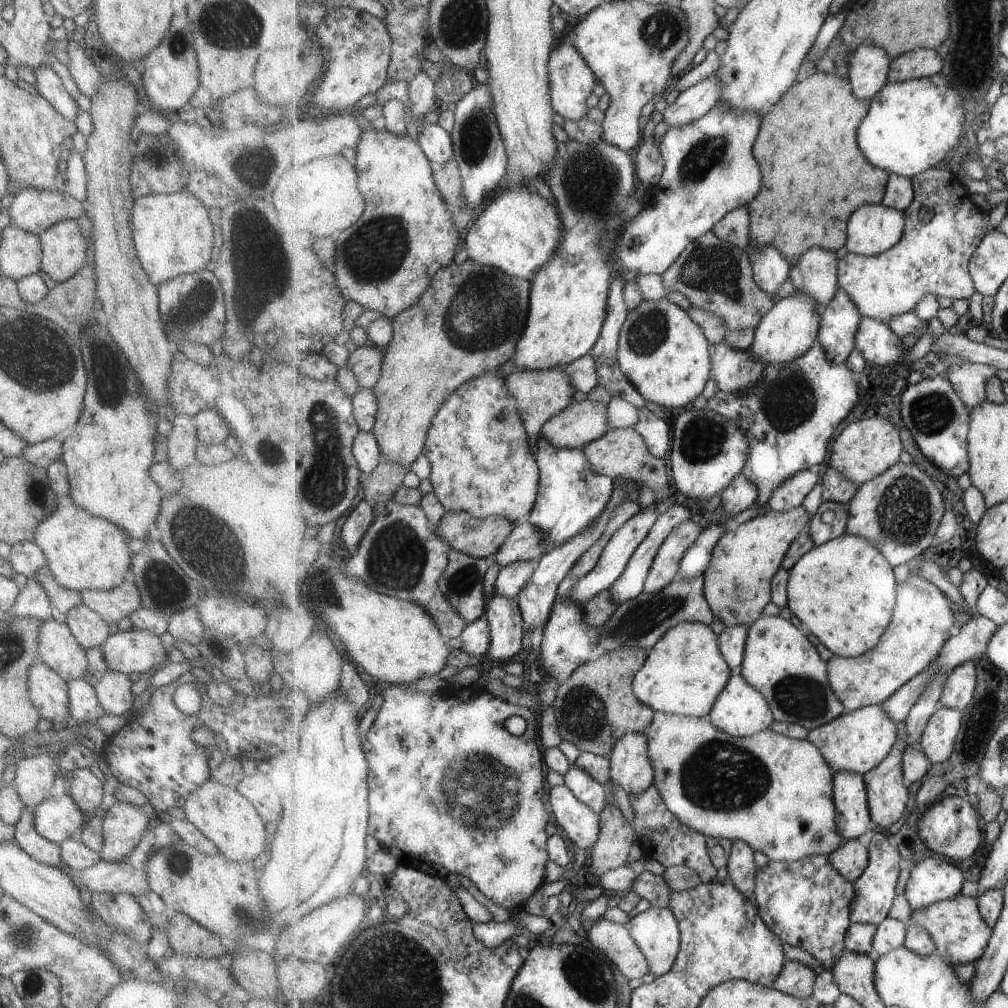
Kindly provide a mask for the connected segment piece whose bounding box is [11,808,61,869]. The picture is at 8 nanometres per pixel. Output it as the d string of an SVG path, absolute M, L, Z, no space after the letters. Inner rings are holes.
M25 808L20 818L13 825L14 844L22 851L47 867L60 868L59 846L55 842L45 840L35 832L31 824L31 810Z

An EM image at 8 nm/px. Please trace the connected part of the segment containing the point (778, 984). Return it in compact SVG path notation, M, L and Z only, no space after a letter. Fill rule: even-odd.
M786 962L782 975L775 980L773 988L798 998L814 997L814 987L818 981L815 970L801 962Z

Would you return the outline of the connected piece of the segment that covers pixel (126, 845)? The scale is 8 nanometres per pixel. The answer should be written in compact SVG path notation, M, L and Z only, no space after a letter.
M115 802L105 812L101 822L99 861L123 860L139 844L149 825L147 814L139 810L139 807L125 802Z

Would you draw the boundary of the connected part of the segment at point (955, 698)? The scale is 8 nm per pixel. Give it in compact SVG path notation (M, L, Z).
M973 661L961 664L961 667L955 668L947 680L942 707L958 709L963 712L973 701L978 682L977 666Z

